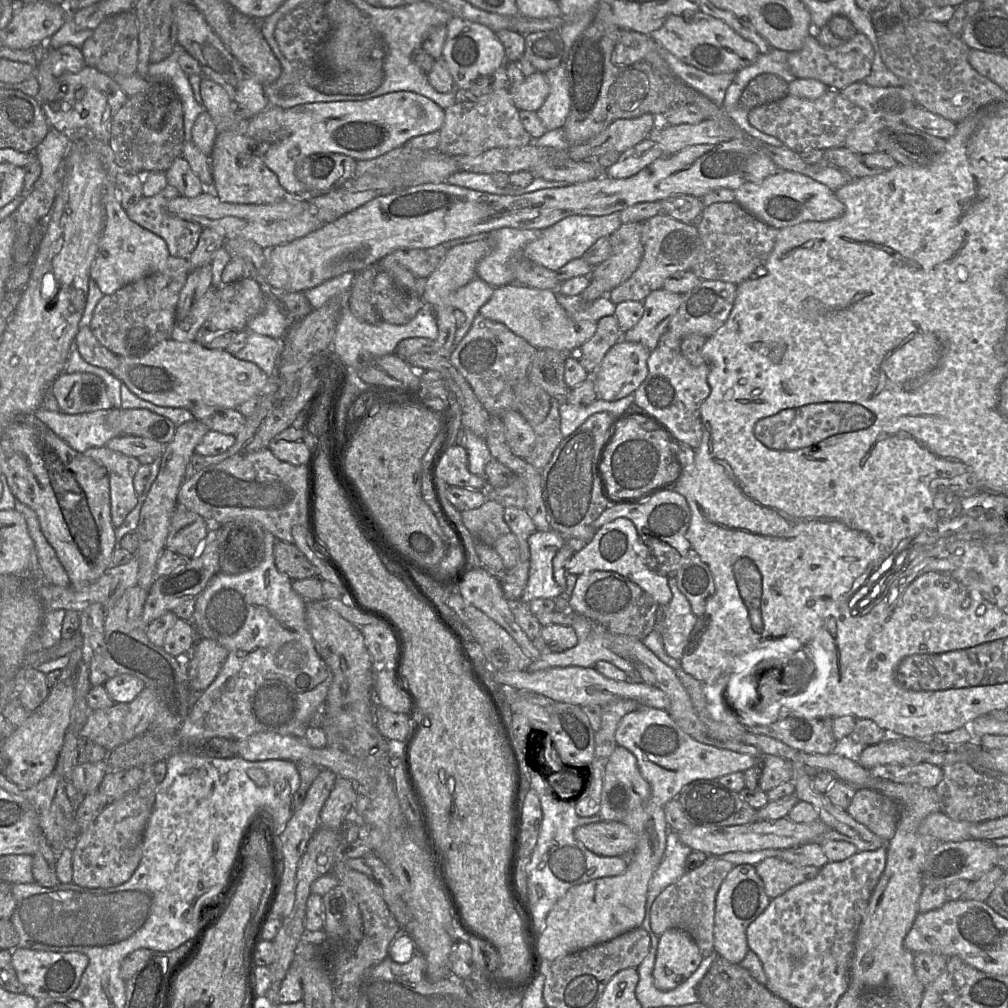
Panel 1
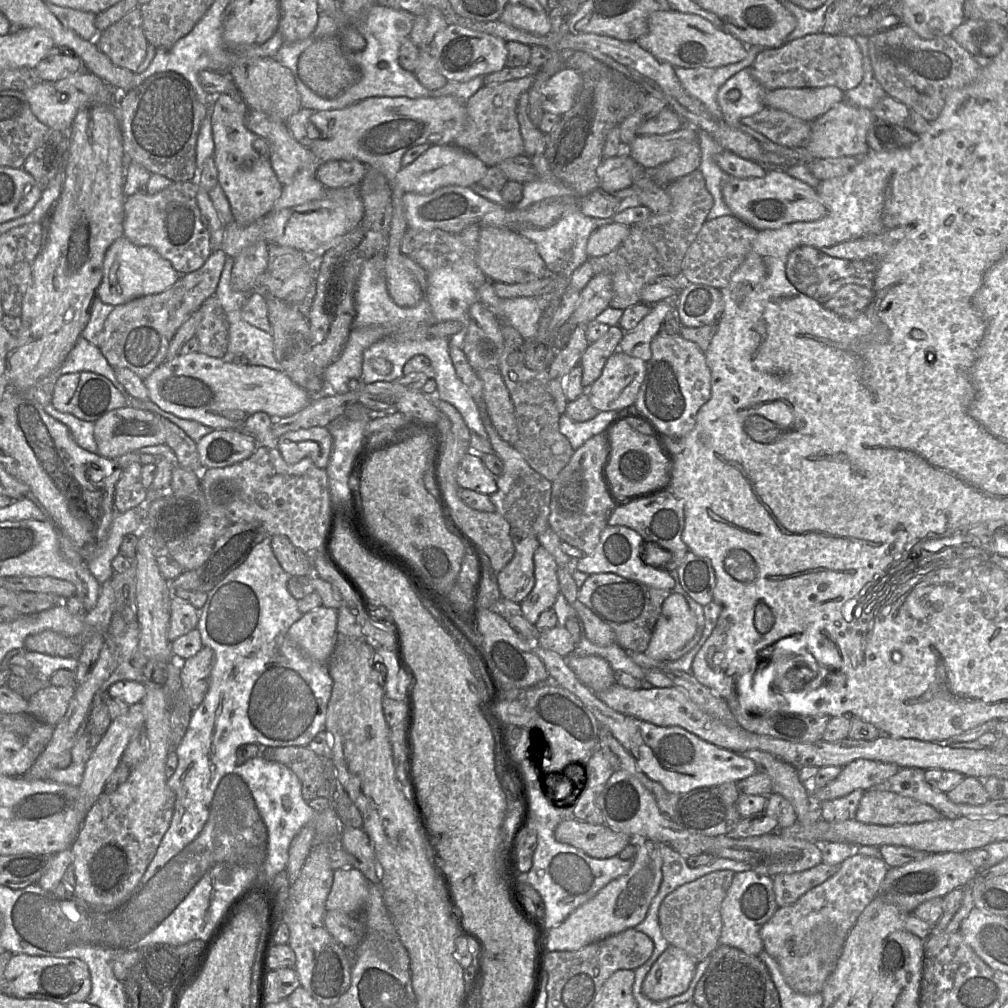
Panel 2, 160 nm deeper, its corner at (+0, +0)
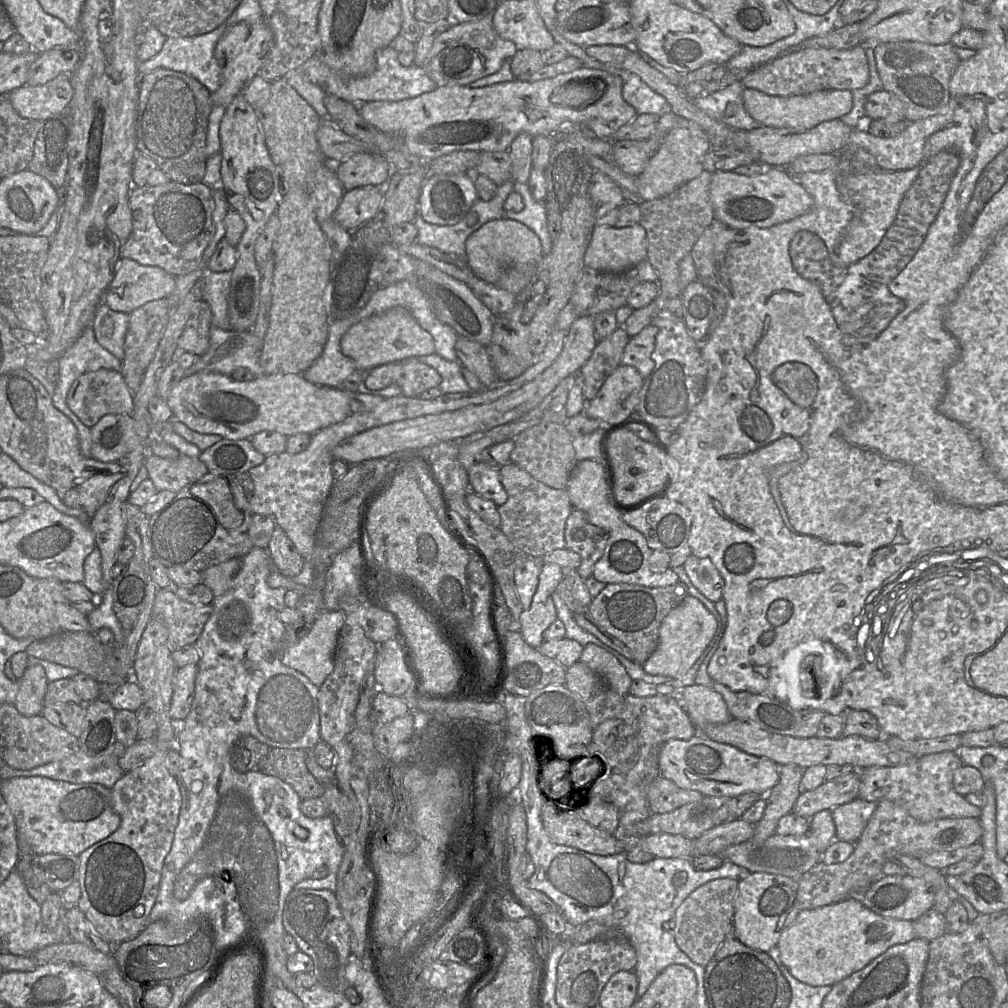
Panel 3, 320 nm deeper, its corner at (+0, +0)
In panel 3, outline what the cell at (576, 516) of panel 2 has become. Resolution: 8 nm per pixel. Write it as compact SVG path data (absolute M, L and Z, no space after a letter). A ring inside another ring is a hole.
M572 507L566 521L566 548L580 555L581 563L577 572L583 580L592 576L595 563L603 556L608 532L591 524L586 514Z

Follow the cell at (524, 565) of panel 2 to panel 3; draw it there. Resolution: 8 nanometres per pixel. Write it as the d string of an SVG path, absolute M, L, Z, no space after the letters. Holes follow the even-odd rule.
M527 557L514 571L515 588L523 610L531 606L543 564L542 558Z

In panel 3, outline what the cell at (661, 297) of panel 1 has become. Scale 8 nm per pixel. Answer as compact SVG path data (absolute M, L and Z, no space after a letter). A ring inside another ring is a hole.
M655 325L646 326L640 333L630 337L623 352L622 364L635 367L643 379L647 378L655 367L652 353L658 332L659 329Z

